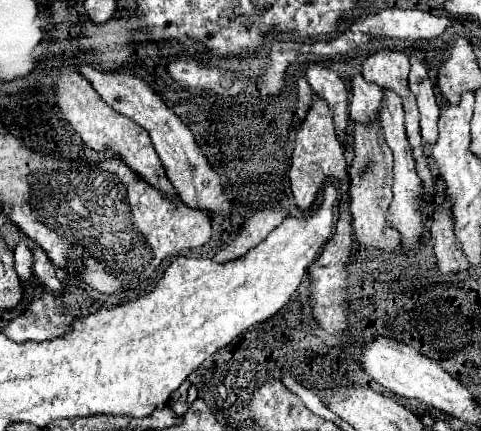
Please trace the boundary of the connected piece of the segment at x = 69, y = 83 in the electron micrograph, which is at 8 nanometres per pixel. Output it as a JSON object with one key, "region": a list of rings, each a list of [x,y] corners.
{"region":[[[62,69],[60,81],[56,87],[56,99],[58,99],[58,107],[62,109],[66,121],[78,131],[78,135],[90,149],[94,149],[94,151],[110,149],[114,153],[114,157],[122,159],[134,173],[138,173],[138,177],[142,177],[146,183],[150,183],[152,187],[162,191],[164,197],[168,197],[168,199],[178,197],[176,189],[172,187],[172,183],[166,177],[166,169],[150,141],[150,135],[146,133],[146,129],[142,129],[132,119],[128,119],[128,117],[120,115],[118,111],[114,111],[112,107],[108,107],[82,75],[78,75],[72,69]]]}

